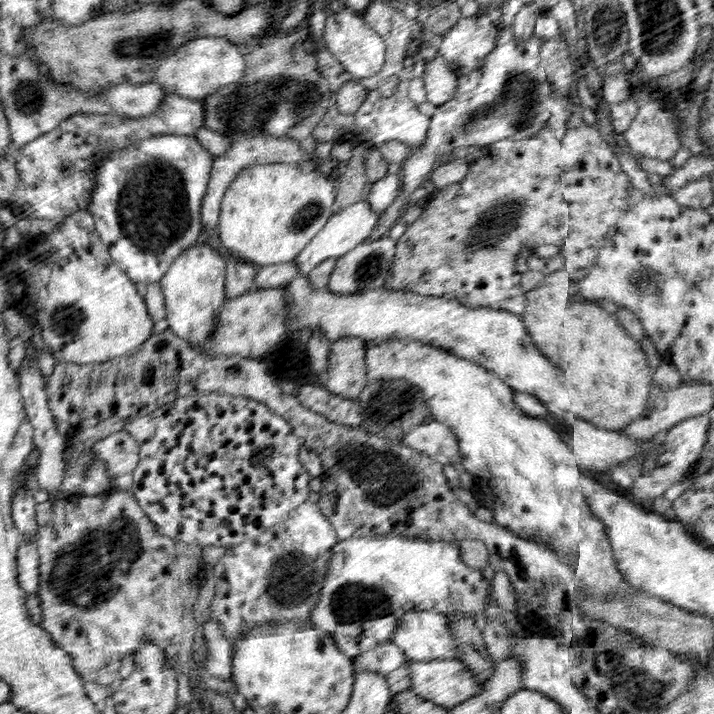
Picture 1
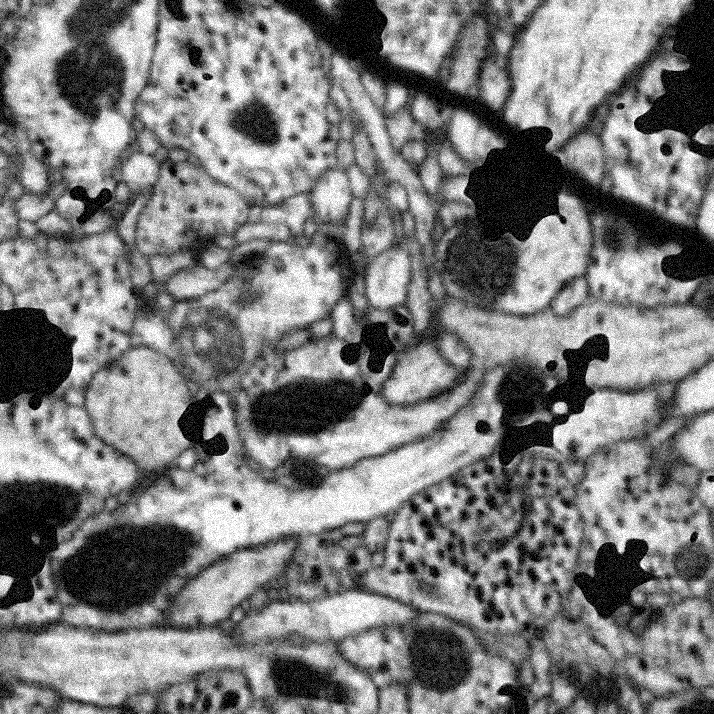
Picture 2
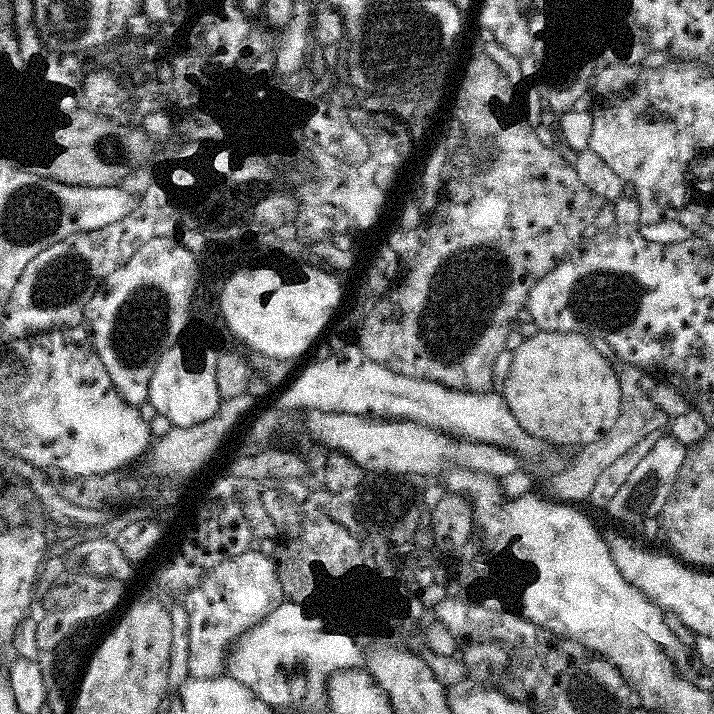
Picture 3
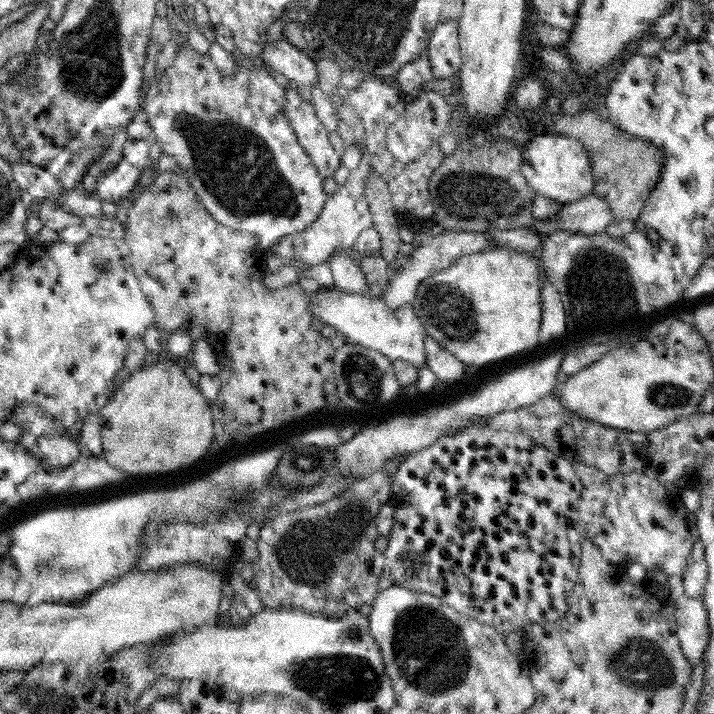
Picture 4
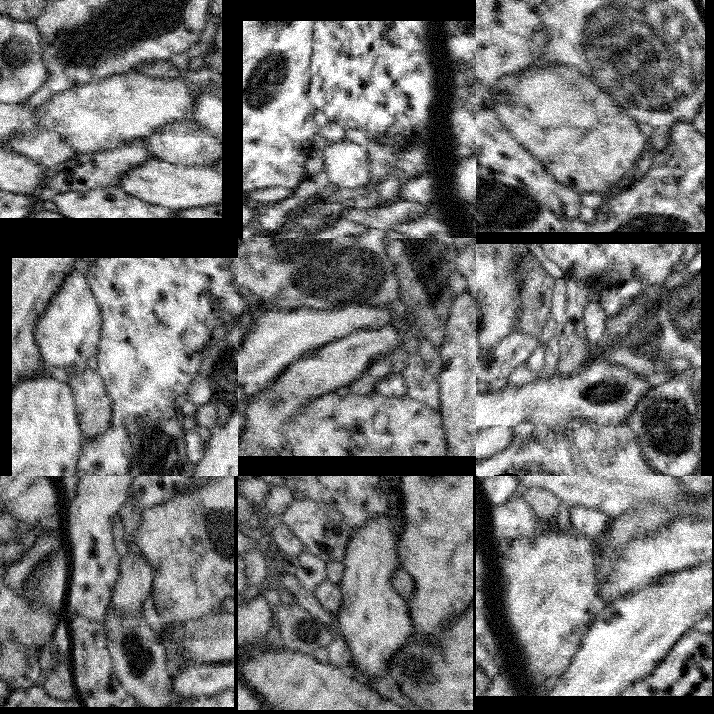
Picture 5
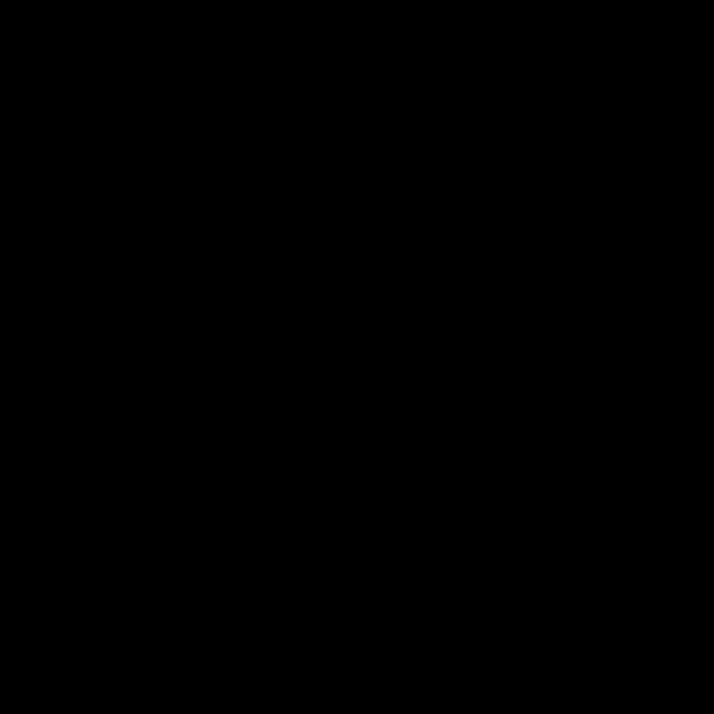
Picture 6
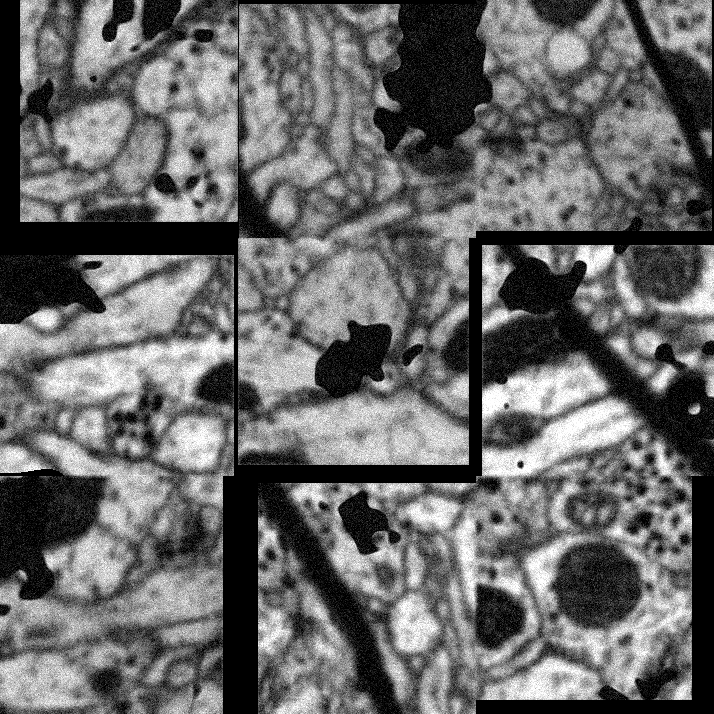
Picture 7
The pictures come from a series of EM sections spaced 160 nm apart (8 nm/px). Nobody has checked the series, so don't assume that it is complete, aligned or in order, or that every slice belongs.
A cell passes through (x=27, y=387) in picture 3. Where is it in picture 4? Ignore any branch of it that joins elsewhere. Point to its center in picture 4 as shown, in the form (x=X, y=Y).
(x=643, y=387)

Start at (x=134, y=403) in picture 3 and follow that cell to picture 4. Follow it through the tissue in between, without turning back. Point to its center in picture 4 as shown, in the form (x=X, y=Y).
(x=621, y=306)

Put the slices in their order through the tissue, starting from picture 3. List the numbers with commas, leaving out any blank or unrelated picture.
3, 1, 4, 7, 2, 5

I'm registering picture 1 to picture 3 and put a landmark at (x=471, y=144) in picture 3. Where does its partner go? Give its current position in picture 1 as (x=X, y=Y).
(x=519, y=89)

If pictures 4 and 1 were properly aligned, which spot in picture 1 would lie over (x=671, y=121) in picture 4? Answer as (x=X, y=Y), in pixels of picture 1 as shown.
(x=60, y=13)

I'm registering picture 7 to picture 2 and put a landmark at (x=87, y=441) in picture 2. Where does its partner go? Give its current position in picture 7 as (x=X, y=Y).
(x=282, y=339)

